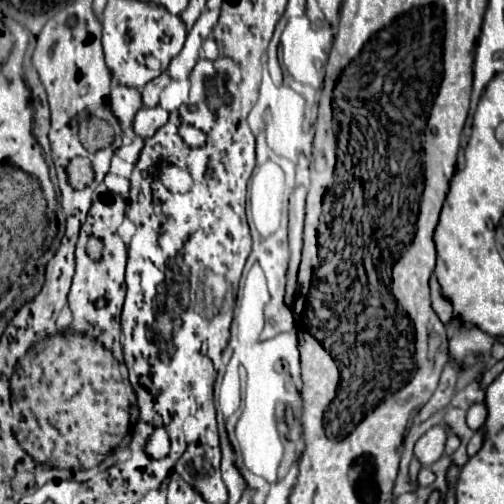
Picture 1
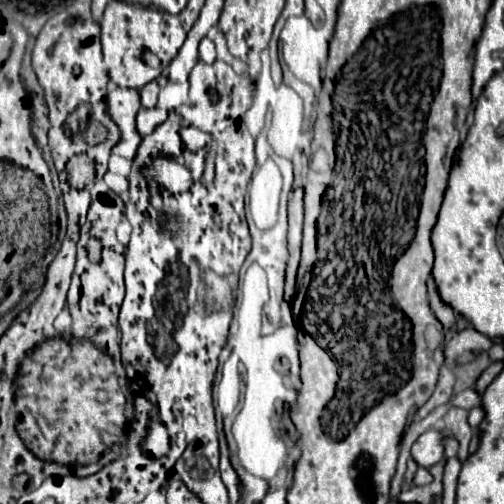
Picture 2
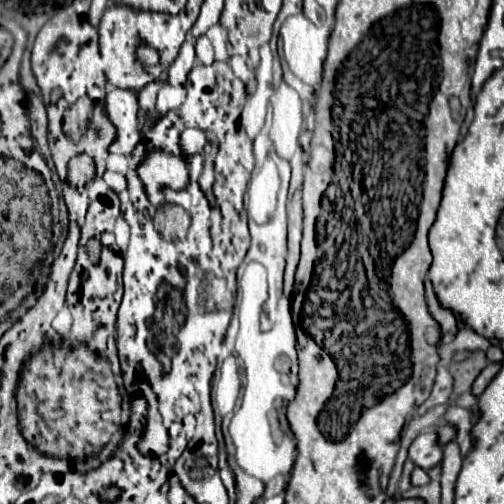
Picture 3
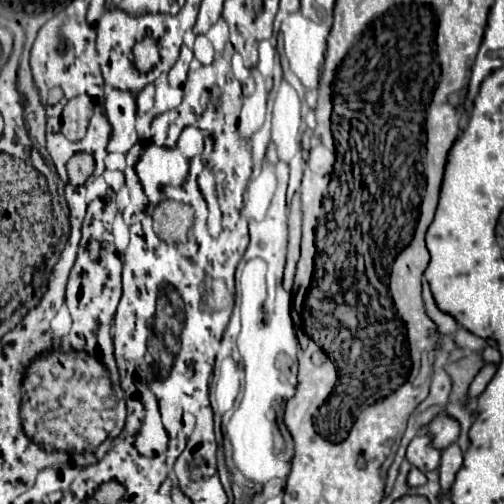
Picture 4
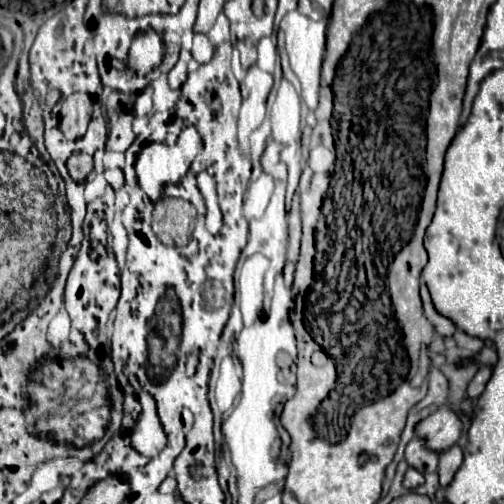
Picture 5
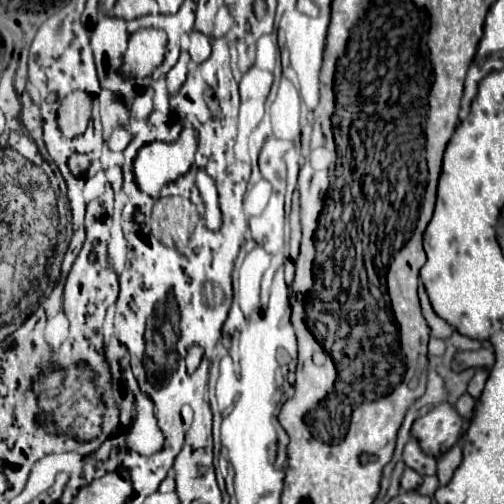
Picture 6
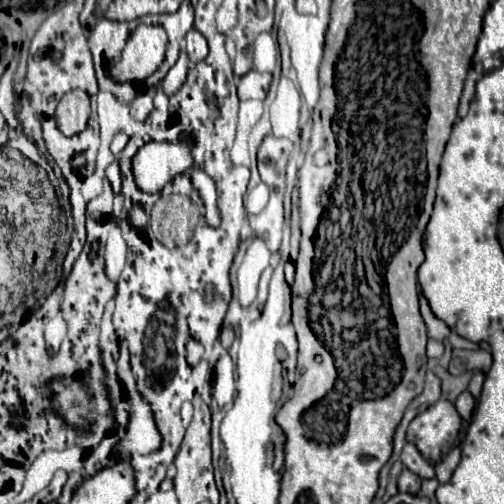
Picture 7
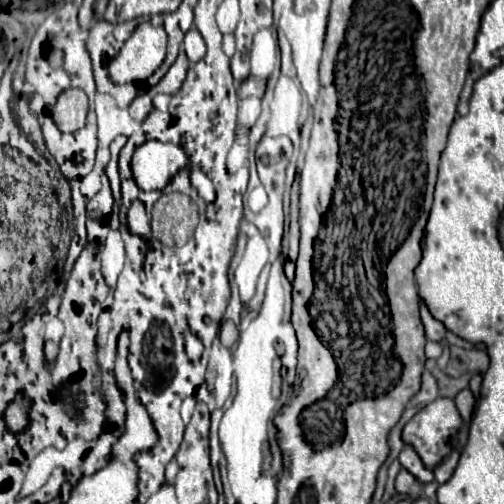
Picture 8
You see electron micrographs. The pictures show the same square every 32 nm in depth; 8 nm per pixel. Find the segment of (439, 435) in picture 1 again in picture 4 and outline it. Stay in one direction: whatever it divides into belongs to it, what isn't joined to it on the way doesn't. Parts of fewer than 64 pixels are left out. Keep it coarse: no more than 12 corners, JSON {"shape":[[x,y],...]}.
{"shape":[[418,434],[406,452],[412,466],[430,472],[440,464],[432,434]]}

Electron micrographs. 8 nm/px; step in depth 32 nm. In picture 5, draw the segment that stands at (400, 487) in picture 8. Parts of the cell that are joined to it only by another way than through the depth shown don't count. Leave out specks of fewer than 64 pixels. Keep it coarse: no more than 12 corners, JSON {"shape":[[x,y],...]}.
{"shape":[[408,468],[404,486],[408,490],[424,484],[424,474]]}

